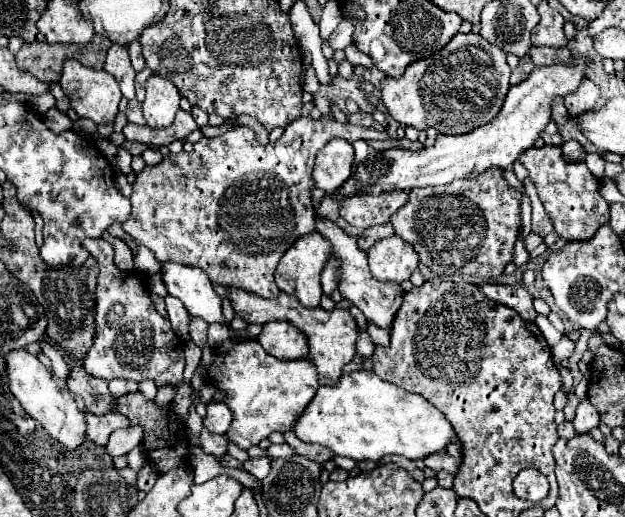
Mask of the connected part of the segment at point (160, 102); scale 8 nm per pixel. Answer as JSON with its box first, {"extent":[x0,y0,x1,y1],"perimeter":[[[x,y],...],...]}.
{"extent":[142,75,180,129],"perimeter":[[[152,75],[146,81],[146,99],[142,103],[144,119],[148,127],[164,129],[174,121],[174,115],[180,107],[180,93],[176,85],[168,79]]]}

